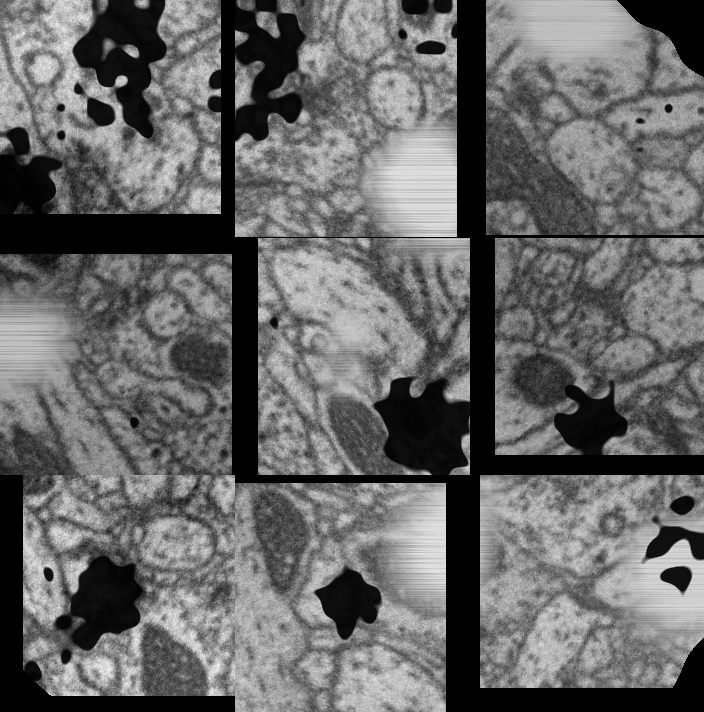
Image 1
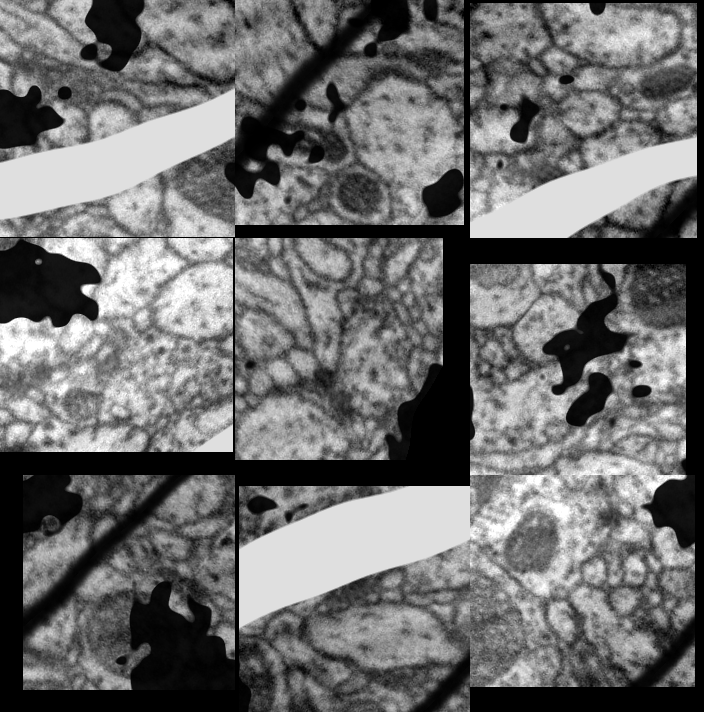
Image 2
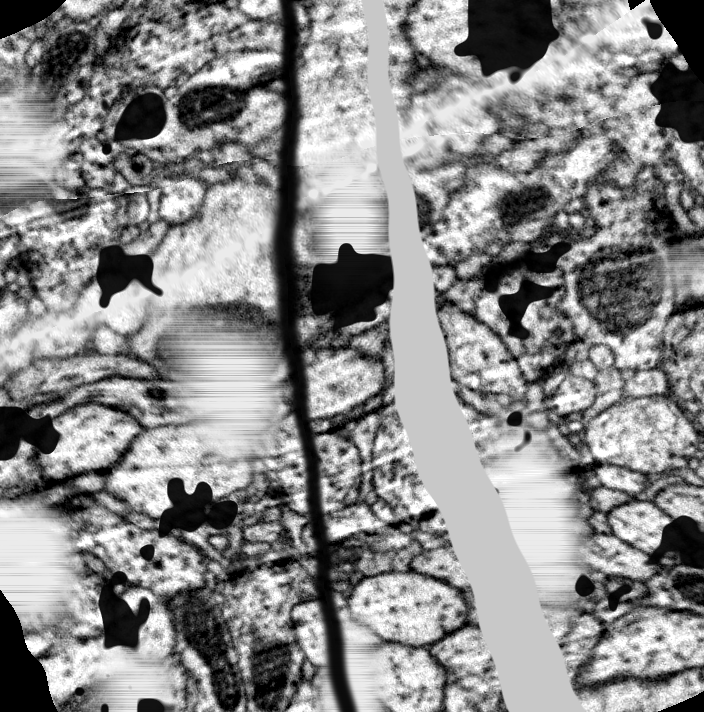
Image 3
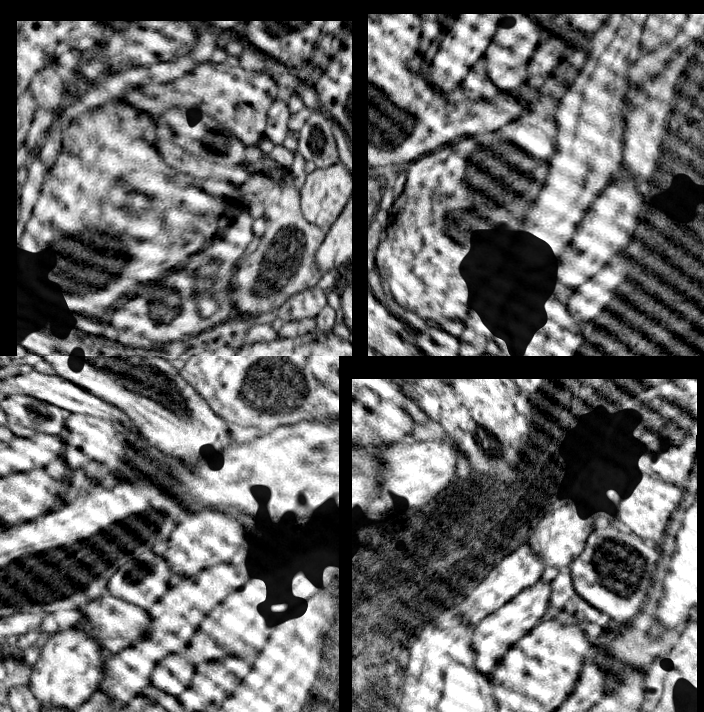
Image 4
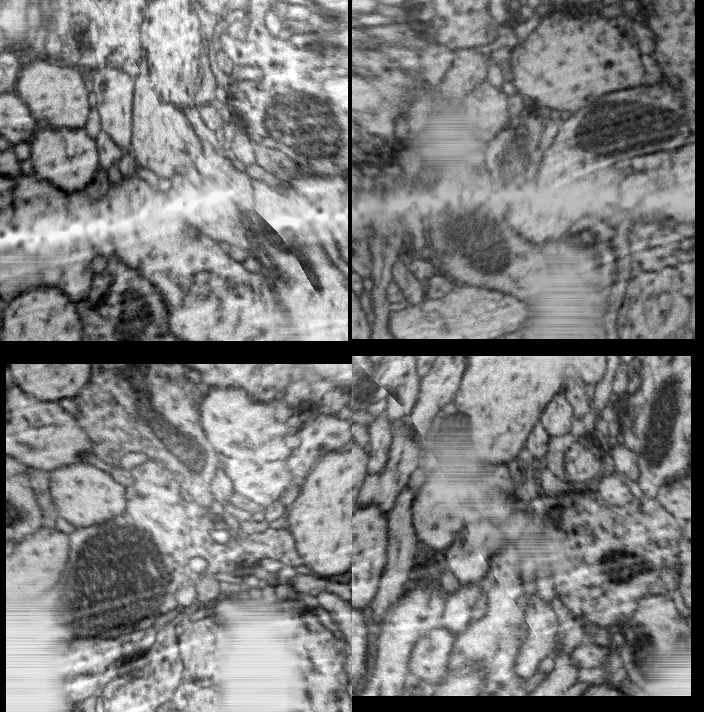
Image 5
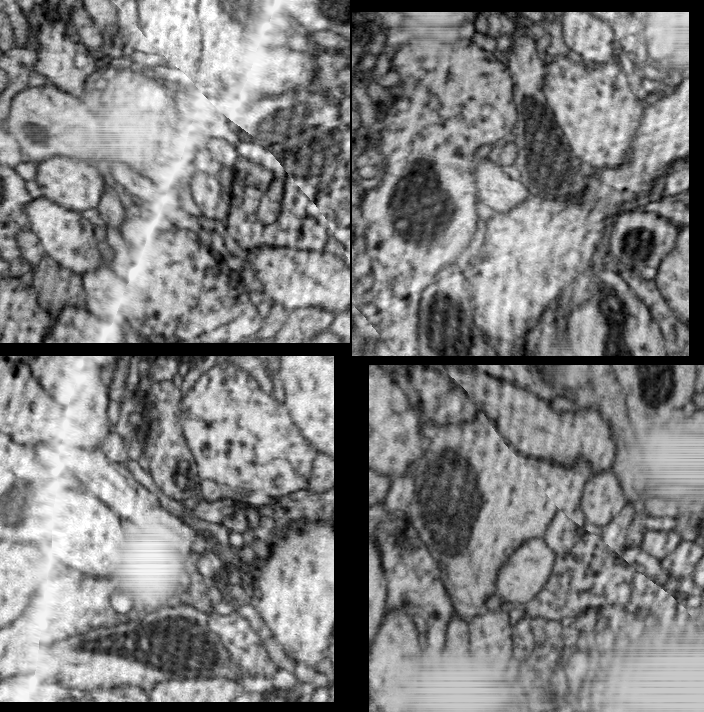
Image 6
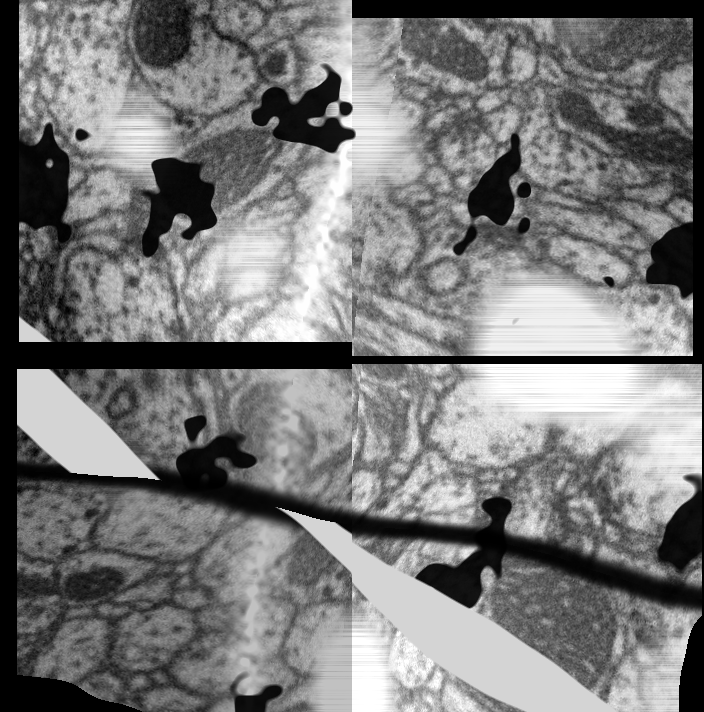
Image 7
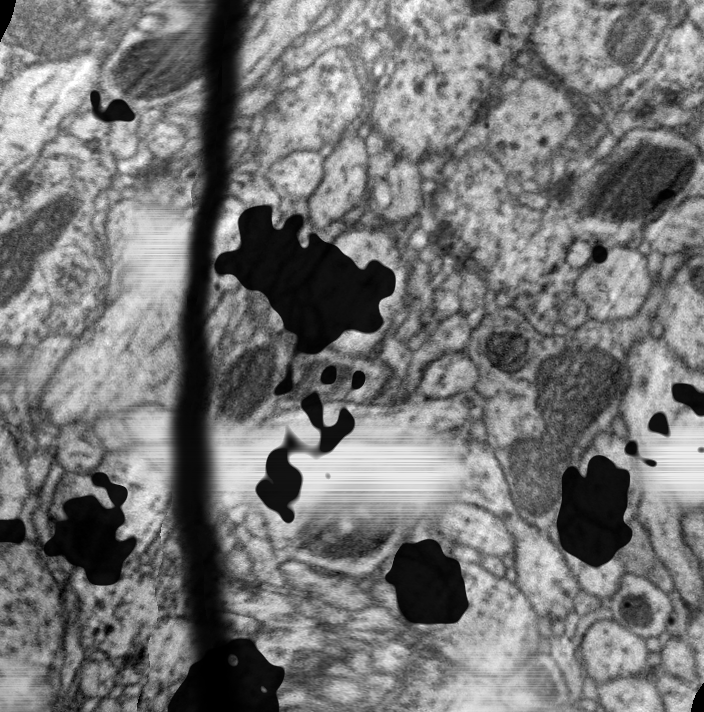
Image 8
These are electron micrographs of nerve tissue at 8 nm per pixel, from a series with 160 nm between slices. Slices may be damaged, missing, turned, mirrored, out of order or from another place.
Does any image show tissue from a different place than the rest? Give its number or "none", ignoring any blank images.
4

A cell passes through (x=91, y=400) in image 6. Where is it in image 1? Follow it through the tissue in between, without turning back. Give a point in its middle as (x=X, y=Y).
(x=602, y=165)

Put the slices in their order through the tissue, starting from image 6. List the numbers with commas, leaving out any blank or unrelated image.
6, 3, 2, 5, 7, 8, 1

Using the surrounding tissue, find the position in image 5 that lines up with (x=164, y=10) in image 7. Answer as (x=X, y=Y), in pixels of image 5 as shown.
(x=629, y=124)

